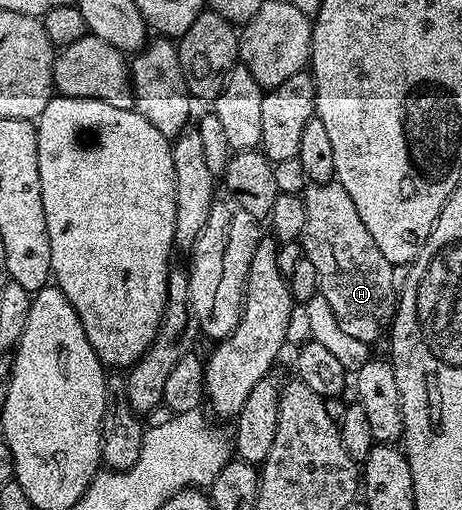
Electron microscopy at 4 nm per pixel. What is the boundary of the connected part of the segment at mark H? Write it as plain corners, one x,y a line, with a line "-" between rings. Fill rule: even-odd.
336,181
328,183
315,183
307,186
304,192
306,201
306,224
301,237
301,245
304,257
312,261
316,268
318,278
318,294
328,301
332,313
336,313
336,321
344,333
356,337
356,341
364,341
371,345
377,344
378,338
389,332
390,324
394,321
394,314
398,312
398,297
400,294
399,284
394,278
395,264
380,253
376,241
372,241
372,233
364,225
360,218
360,212
348,197
348,189
344,189

